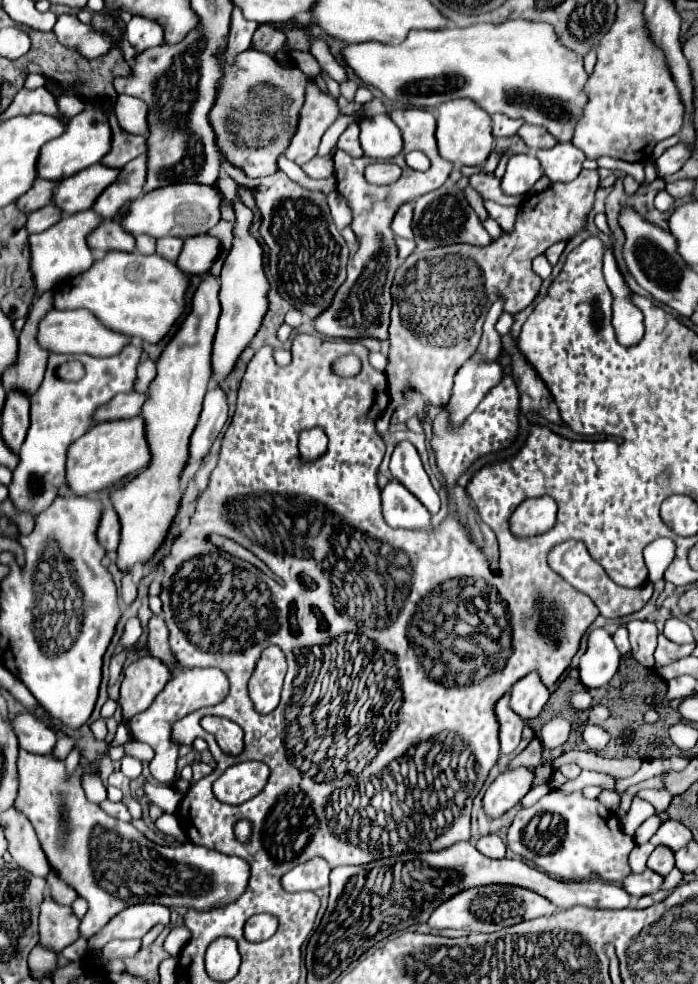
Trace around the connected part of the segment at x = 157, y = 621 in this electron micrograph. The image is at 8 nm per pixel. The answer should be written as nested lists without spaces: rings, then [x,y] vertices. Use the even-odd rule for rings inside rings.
[[[152,616],[148,620],[148,642],[146,648],[152,656],[158,656],[162,660],[170,658],[170,646],[168,646],[168,628],[164,626],[164,620],[160,616]]]

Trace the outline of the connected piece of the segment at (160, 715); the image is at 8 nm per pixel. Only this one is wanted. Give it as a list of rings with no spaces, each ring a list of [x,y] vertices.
[[[198,668],[198,670],[182,670],[176,672],[172,678],[172,688],[164,688],[156,700],[150,704],[148,710],[136,714],[130,718],[130,730],[132,730],[132,738],[146,742],[154,748],[156,756],[150,762],[150,772],[152,776],[162,782],[162,784],[174,784],[176,778],[178,748],[180,744],[176,744],[172,740],[172,724],[180,718],[184,718],[186,714],[200,710],[200,708],[208,708],[208,706],[216,706],[218,702],[222,702],[228,694],[228,680],[224,674],[220,674],[218,668]]]

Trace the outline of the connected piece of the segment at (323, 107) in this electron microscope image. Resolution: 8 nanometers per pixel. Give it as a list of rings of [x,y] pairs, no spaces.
[[[316,84],[306,88],[306,104],[300,112],[300,124],[285,152],[297,165],[310,161],[318,152],[318,144],[328,126],[338,118],[338,104],[326,96]]]

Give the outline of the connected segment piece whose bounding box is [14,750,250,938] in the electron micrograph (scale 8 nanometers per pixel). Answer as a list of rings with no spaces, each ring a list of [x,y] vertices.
[[[20,750],[18,774],[20,774],[20,790],[14,802],[16,810],[20,810],[32,822],[50,866],[68,886],[72,886],[88,902],[88,912],[80,924],[80,934],[84,938],[94,936],[114,914],[118,914],[124,906],[130,904],[154,902],[164,904],[168,908],[184,906],[196,910],[210,910],[236,900],[244,892],[250,878],[250,868],[246,860],[238,856],[226,856],[222,852],[208,850],[204,846],[196,846],[190,842],[182,846],[154,844],[132,824],[110,818],[106,812],[100,810],[98,804],[86,800],[84,790],[80,786],[80,774],[82,774],[80,768],[76,768],[72,776],[68,776],[64,770],[64,762],[54,760],[52,756],[40,756]]]

